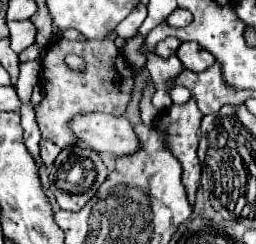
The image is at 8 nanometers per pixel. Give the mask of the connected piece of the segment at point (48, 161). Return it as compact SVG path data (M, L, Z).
M41 141L41 161L47 165L47 167L51 167L53 165L53 161L55 161L55 157L59 155L59 151L61 149L57 149L55 145L51 145L51 141Z

